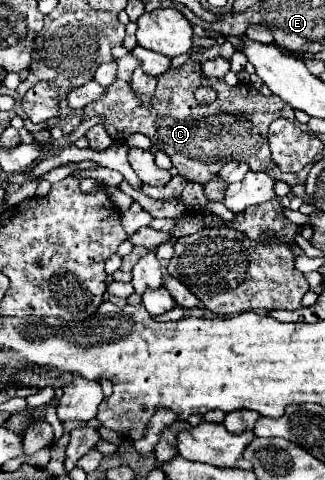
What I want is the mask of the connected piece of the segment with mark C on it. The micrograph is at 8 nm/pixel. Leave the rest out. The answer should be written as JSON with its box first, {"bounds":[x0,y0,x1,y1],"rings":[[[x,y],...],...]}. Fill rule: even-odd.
{"bounds":[83,59,299,185],"rings":[[[189,59],[181,67],[173,67],[165,75],[157,77],[157,91],[149,99],[149,103],[141,103],[141,99],[131,93],[131,87],[117,79],[113,85],[107,87],[105,99],[97,103],[89,103],[83,109],[83,121],[91,117],[105,117],[105,131],[113,141],[127,139],[133,133],[143,133],[151,139],[155,149],[167,153],[177,167],[177,171],[187,177],[187,181],[197,181],[205,185],[215,177],[219,171],[219,161],[247,161],[251,171],[267,171],[275,180],[282,180],[288,185],[299,183],[296,173],[284,173],[269,157],[269,143],[267,143],[267,129],[269,125],[279,119],[293,119],[293,109],[277,95],[265,97],[261,91],[253,89],[249,83],[237,83],[229,87],[223,79],[207,79],[201,73],[197,61]],[[199,83],[209,83],[215,89],[217,99],[211,105],[199,105],[195,101],[195,89]]]}

